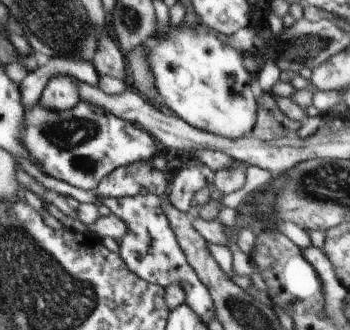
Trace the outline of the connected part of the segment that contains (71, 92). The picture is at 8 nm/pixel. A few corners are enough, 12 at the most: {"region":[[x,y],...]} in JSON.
{"region":[[51,78],[38,105],[50,112],[70,110],[80,102],[78,82]]}

